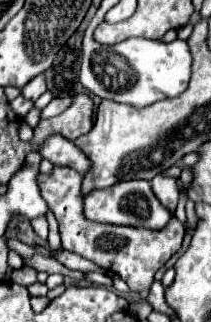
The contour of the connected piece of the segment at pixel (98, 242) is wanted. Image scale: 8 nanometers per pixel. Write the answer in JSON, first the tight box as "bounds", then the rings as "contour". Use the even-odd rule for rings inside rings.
{"bounds":[37,165,185,291],"contour":[[[55,165],[51,173],[39,173],[37,185],[41,189],[41,197],[47,201],[49,209],[59,221],[61,243],[67,251],[79,253],[81,257],[97,263],[105,271],[117,273],[131,291],[149,291],[155,281],[155,273],[181,249],[185,227],[179,219],[171,219],[165,229],[149,231],[143,227],[121,227],[121,225],[103,225],[89,221],[83,215],[83,195],[81,195],[83,177],[71,169]]]}

